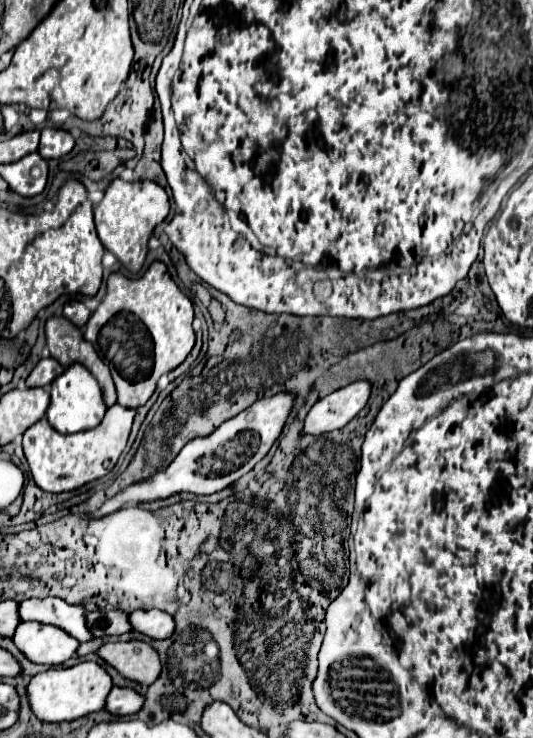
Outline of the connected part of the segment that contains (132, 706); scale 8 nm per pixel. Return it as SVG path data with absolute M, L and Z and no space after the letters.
M113 687L107 695L107 703L103 709L113 715L131 715L131 713L137 713L141 705L143 705L143 697L133 689Z

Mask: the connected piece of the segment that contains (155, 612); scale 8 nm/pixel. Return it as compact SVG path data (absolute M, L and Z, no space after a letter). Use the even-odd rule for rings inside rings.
M151 609L151 611L133 611L129 617L129 623L133 627L133 631L147 635L151 639L165 639L173 633L173 619L169 613L159 611L159 609Z

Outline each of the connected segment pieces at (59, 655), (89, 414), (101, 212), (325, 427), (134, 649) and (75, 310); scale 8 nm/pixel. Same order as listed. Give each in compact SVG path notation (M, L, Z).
M19 623L15 635L11 637L15 647L31 661L43 665L59 665L73 657L79 641L59 631L57 627L43 623Z
M73 363L71 367L67 367L67 371L59 375L55 383L51 383L51 403L47 409L47 419L51 427L57 429L59 433L79 433L79 431L97 427L105 411L107 411L107 405L103 401L99 383L81 363Z
M113 179L105 191L105 197L93 209L97 235L107 251L111 251L121 265L137 273L143 267L147 255L147 241L153 229L169 215L169 197L155 181L133 181L127 183L123 179Z
M355 381L319 399L309 409L301 435L323 435L345 427L367 405L369 391L371 385L367 381Z
M143 641L105 643L97 649L97 655L125 679L139 685L151 685L161 673L159 655Z
M69 301L69 303L65 303L65 307L63 307L63 315L65 315L71 323L75 323L77 327L81 327L81 325L87 323L91 311L89 311L81 301Z

